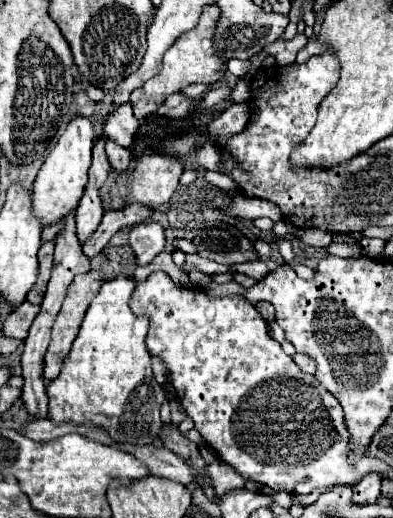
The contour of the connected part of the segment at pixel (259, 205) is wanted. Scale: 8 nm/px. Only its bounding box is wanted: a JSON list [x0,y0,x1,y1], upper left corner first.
[223,195,283,223]

